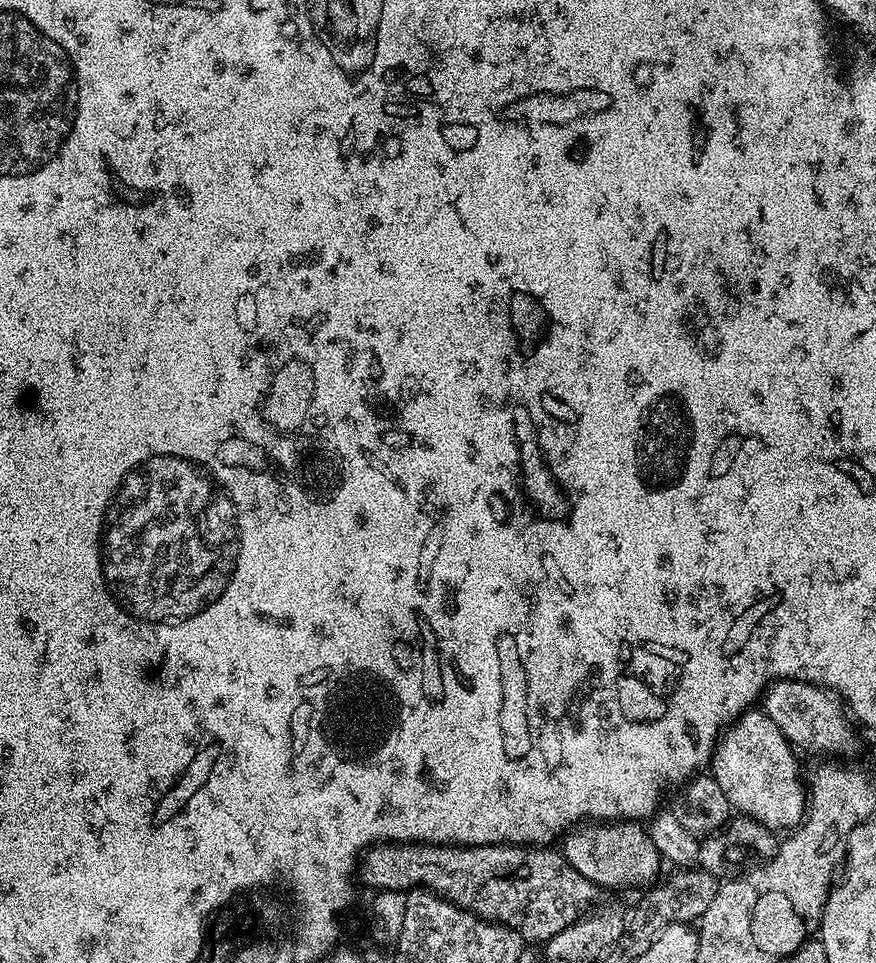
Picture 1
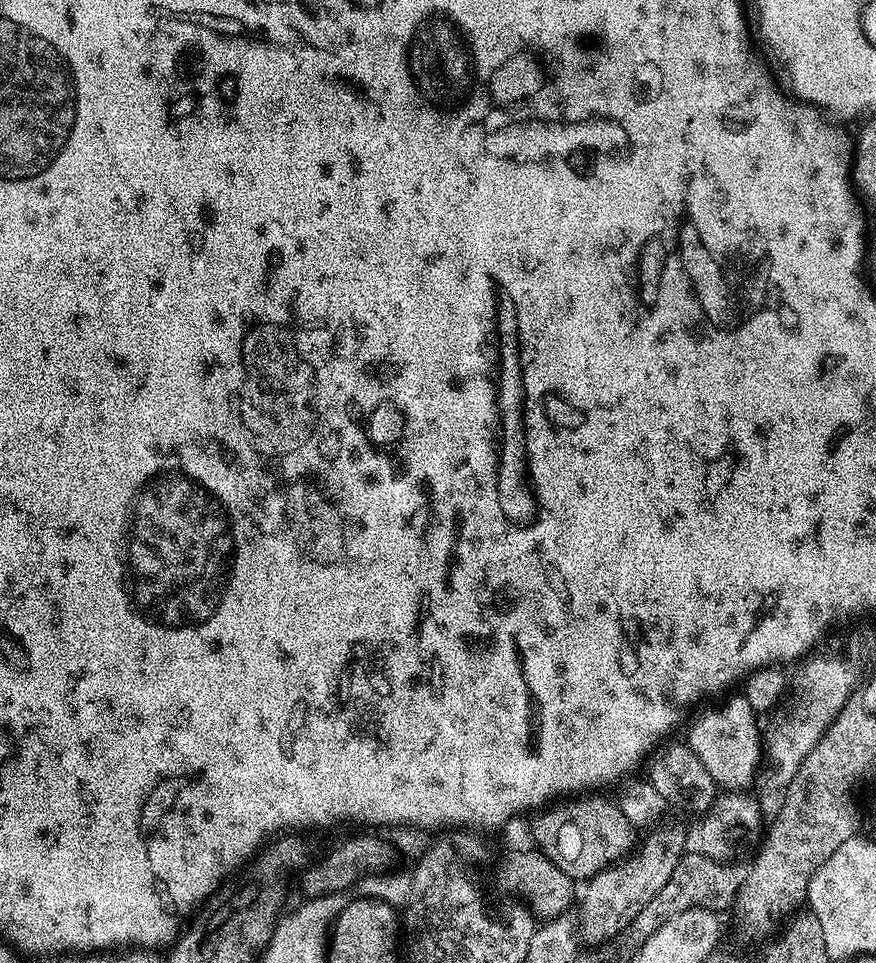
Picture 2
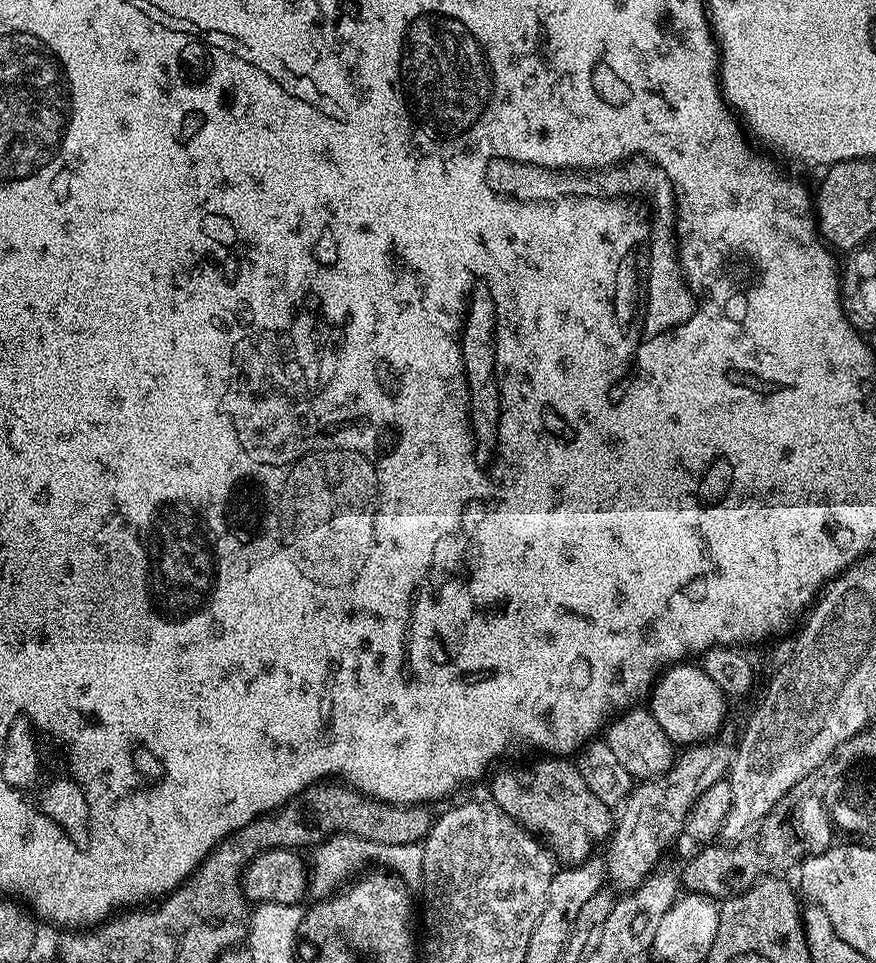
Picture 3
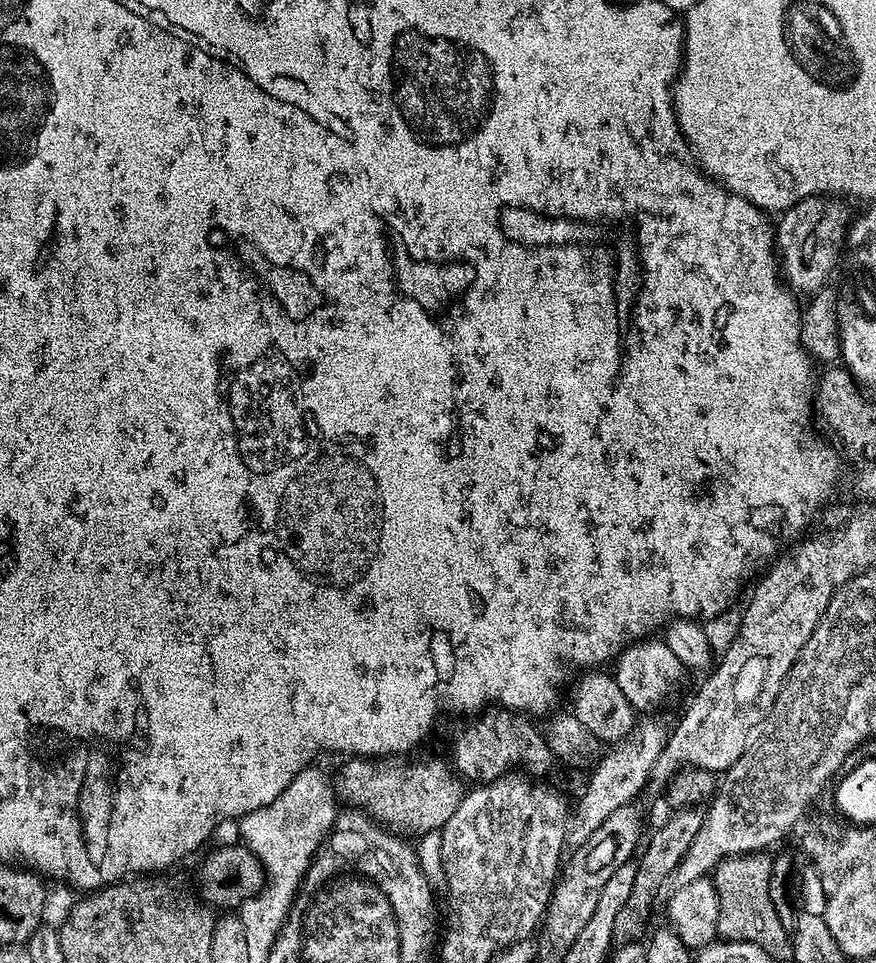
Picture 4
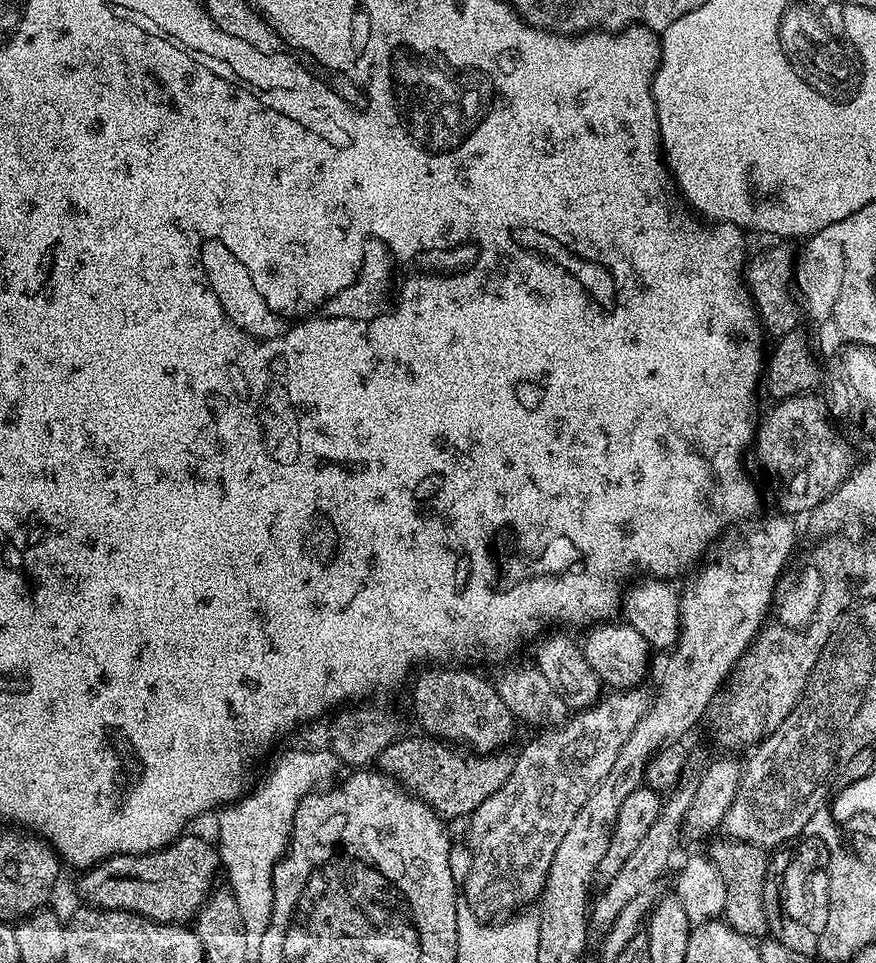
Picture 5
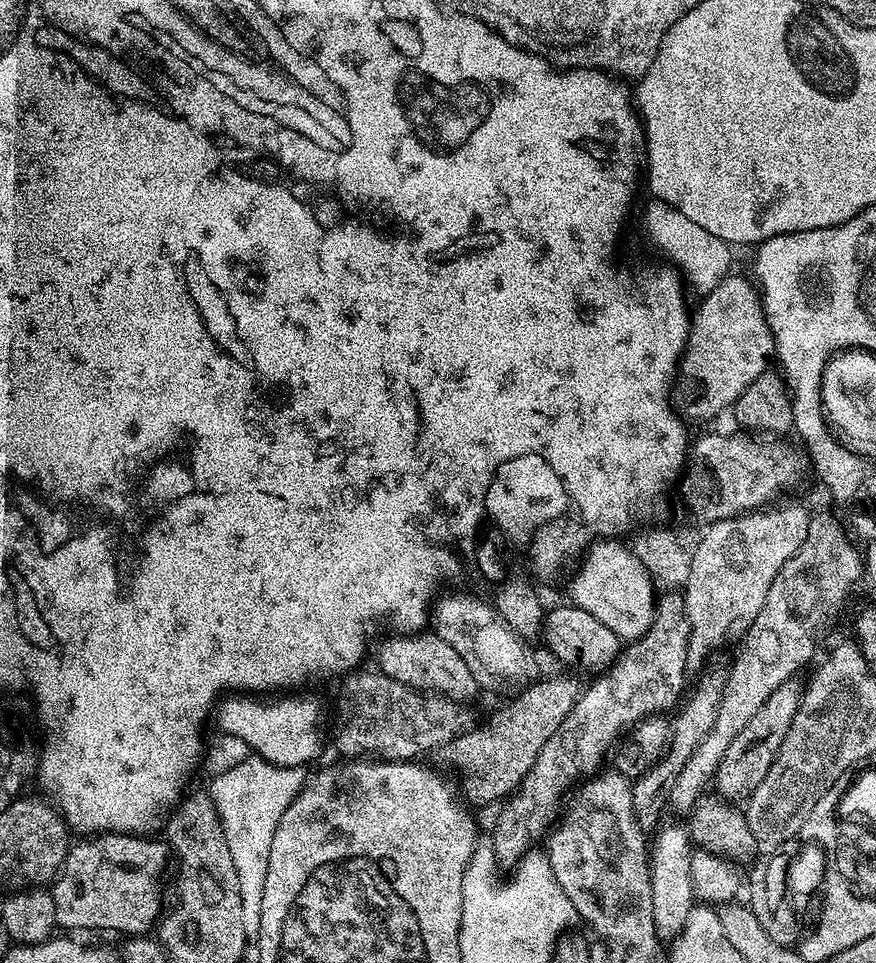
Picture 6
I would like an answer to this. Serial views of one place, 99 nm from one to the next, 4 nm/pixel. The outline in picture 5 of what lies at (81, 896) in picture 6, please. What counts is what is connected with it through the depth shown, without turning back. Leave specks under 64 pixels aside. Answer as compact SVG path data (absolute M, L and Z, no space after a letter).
M185 834L156 852L127 852L125 856L101 860L81 875L80 892L93 908L137 912L160 924L191 921L212 895L216 871L222 868L219 851L201 836Z

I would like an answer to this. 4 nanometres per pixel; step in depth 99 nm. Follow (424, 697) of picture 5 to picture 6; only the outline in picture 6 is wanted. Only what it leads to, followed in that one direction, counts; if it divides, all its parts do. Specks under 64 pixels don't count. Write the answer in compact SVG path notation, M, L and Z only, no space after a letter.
M416 630L402 635L406 636L392 636L381 642L379 671L413 688L431 690L453 698L472 696L478 691L474 674L470 674L470 666L466 666L466 662L462 662L462 657L454 651L454 646L442 642L435 631Z

